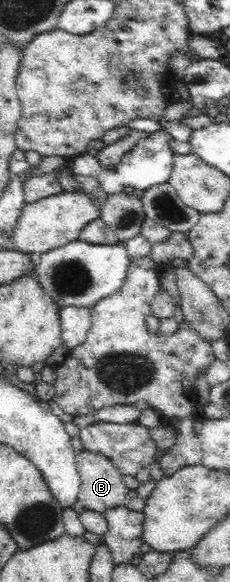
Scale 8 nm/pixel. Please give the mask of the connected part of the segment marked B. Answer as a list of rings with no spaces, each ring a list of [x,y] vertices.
[[[81,451],[76,454],[81,486],[78,500],[84,508],[101,515],[123,505],[127,487],[117,467],[102,454]]]

